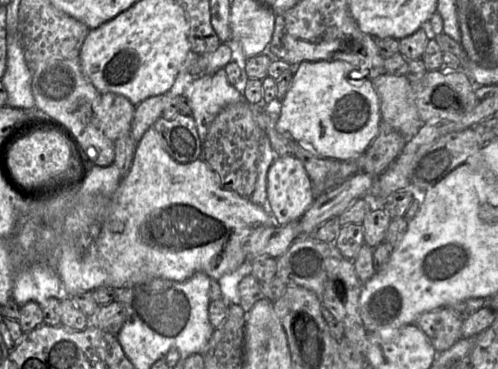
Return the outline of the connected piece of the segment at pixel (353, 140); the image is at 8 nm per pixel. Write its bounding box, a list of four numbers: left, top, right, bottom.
[277,61,381,159]

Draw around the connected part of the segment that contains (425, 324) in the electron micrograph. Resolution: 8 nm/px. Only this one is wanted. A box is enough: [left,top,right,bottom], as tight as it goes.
[415,308,463,353]

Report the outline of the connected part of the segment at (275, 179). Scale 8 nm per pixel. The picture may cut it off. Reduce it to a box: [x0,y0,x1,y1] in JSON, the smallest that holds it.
[267,155,315,225]

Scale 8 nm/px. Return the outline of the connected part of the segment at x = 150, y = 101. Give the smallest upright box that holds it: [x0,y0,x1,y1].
[131,91,170,144]

